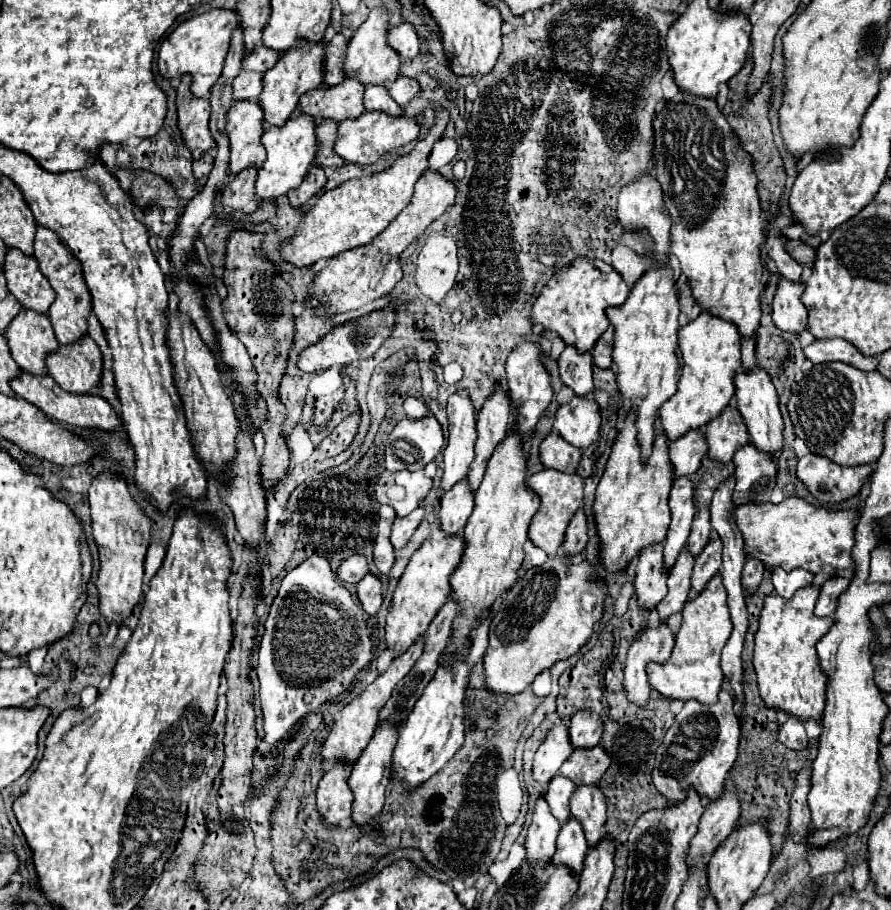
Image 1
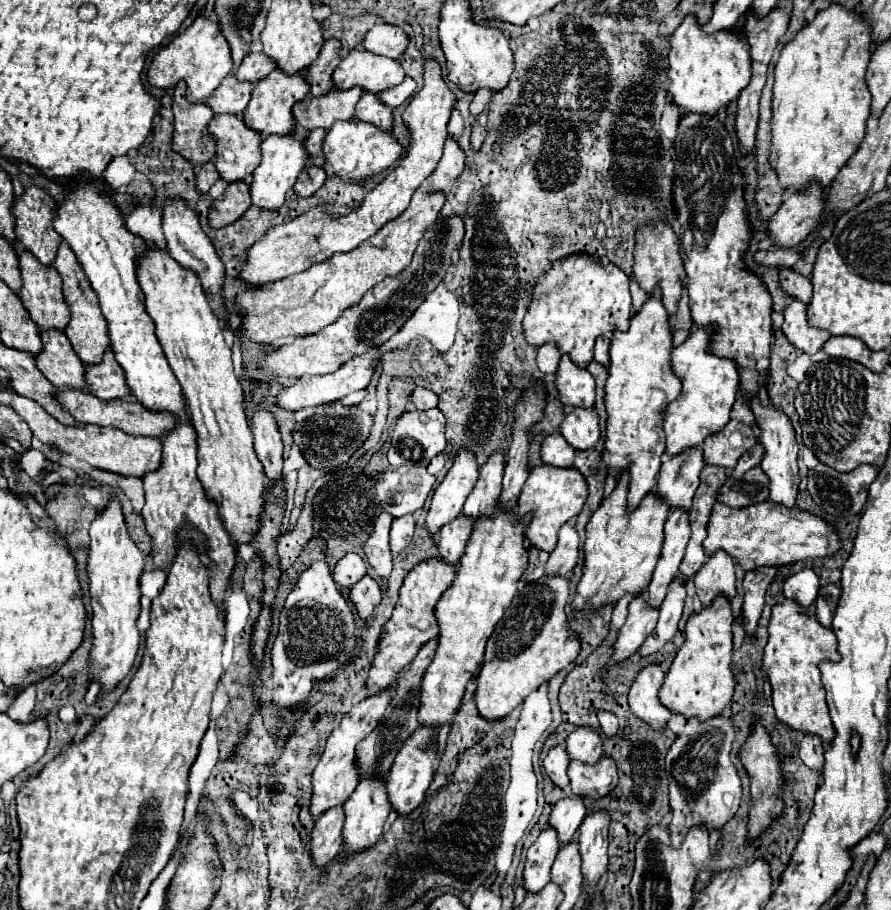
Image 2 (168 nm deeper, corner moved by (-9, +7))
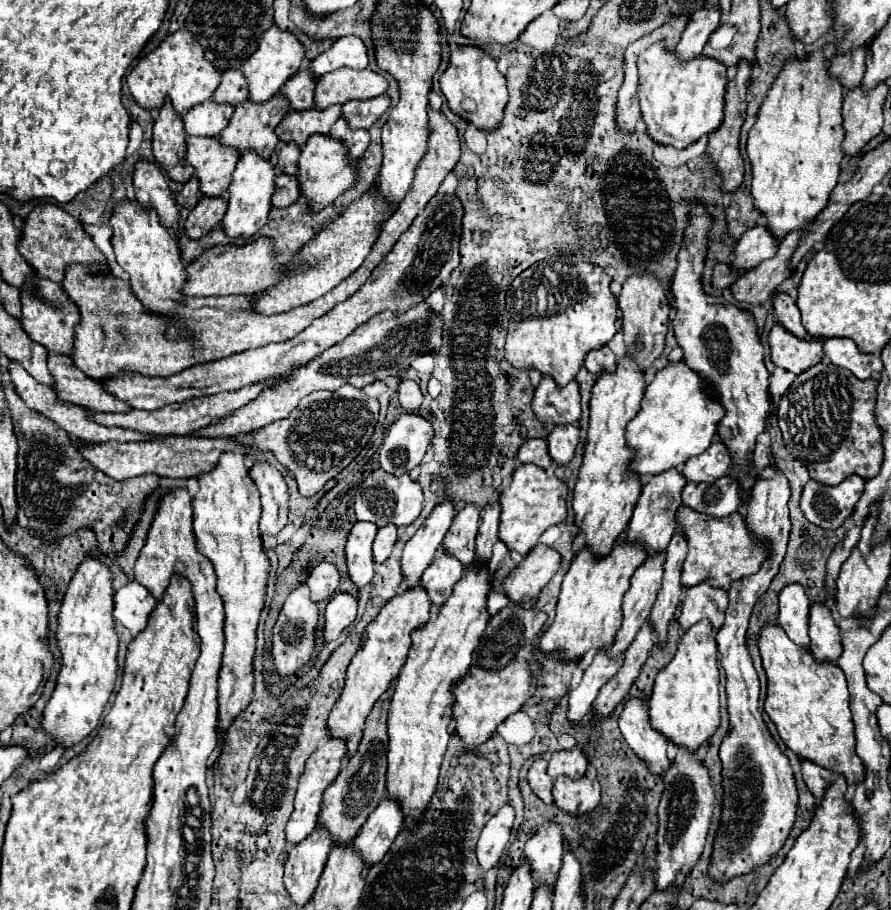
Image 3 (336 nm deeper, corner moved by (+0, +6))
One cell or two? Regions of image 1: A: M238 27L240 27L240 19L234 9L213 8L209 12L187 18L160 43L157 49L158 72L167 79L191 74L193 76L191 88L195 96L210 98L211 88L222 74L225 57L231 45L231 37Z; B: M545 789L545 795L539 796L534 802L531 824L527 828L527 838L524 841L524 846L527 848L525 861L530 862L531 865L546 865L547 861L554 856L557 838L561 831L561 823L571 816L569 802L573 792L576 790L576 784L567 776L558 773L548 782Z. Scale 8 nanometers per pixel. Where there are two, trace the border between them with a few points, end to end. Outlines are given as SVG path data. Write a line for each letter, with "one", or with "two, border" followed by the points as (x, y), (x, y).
A: one
B: two, border (544, 796), (552, 815), (560, 823)

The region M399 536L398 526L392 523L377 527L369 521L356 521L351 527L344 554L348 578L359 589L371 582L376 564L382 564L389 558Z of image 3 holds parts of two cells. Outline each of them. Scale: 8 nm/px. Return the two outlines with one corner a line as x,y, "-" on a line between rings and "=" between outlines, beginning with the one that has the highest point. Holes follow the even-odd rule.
356,521
349,531
348,540
344,548
347,559
347,573
354,584
367,586
375,576
375,561
372,545
378,527
369,521
=
387,524
382,527
378,527
377,534
372,545
373,558
375,564
382,564
385,562
389,555
393,551
393,547
396,546
400,536
398,526
395,524

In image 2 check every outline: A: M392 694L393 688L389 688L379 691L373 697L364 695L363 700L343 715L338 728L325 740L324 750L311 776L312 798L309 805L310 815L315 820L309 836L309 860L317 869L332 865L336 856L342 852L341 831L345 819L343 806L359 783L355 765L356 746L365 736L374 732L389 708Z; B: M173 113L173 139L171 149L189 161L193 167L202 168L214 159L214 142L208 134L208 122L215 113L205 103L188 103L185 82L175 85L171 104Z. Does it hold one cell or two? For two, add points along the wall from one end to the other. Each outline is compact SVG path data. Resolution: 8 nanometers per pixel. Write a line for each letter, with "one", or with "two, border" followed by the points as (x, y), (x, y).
A: two, border (342, 806), (338, 805), (326, 810), (316, 820)
B: one

